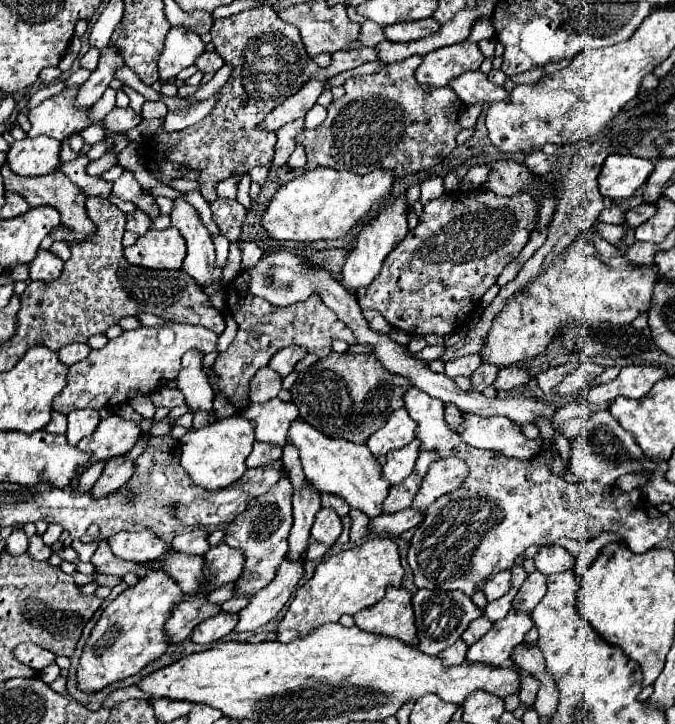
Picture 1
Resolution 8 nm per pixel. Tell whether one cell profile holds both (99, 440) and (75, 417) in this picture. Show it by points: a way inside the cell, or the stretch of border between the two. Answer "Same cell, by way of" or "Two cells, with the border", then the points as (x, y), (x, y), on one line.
Two cells, with the border (78, 446), (78, 443), (84, 437), (90, 436), (96, 430), (96, 427), (100, 424), (101, 420)

